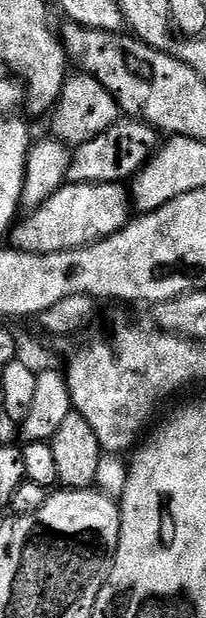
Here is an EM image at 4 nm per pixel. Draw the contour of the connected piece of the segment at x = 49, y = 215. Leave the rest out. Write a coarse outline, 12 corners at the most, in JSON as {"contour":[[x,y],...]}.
{"contour":[[122,183],[65,184],[23,223],[25,252],[100,243],[132,221]]}

